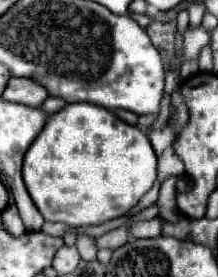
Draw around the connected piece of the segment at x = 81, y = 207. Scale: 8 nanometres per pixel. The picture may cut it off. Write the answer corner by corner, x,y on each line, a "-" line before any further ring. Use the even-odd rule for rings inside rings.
67,104
49,116
43,132
33,140
23,160
23,180
29,196
47,222
65,222
69,226
93,226
123,216
139,198
151,190
157,178
157,156
145,132
129,126
111,110
95,104

